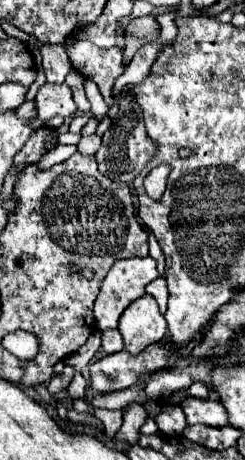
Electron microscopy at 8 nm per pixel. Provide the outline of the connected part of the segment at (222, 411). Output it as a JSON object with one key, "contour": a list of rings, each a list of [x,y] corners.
{"contour":[[[186,398],[180,408],[186,414],[188,424],[206,424],[206,426],[226,426],[228,414],[226,408],[216,400],[200,400],[200,398]]]}

